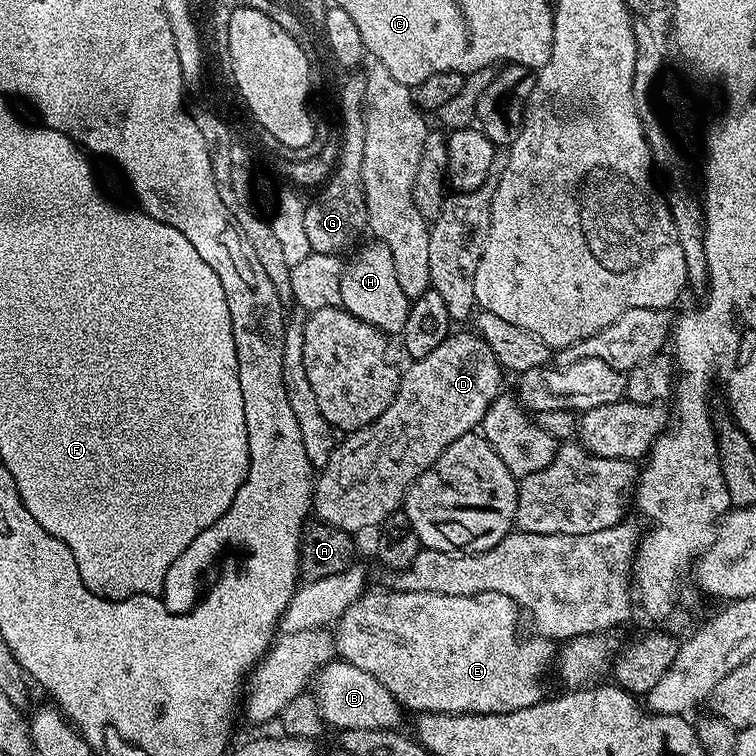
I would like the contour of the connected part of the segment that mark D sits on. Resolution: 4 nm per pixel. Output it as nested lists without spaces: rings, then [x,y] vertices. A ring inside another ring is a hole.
[[[472,330],[453,331],[438,350],[426,354],[426,358],[411,361],[407,366],[408,369],[403,369],[392,404],[366,426],[347,433],[333,448],[326,466],[319,469],[312,489],[312,512],[323,524],[338,526],[353,534],[359,534],[363,528],[379,529],[381,522],[403,505],[408,487],[440,457],[442,450],[446,450],[450,442],[479,429],[486,410],[502,392],[502,369],[498,358],[494,358],[494,350],[490,350],[484,339]]]

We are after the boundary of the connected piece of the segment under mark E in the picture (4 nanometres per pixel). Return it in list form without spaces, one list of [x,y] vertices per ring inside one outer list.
[[[387,590],[388,592],[365,591],[363,596],[342,614],[342,618],[334,625],[334,648],[339,659],[358,666],[366,670],[366,674],[374,674],[386,690],[400,701],[405,709],[413,708],[413,713],[421,712],[469,712],[470,714],[502,714],[503,712],[513,712],[522,710],[526,706],[534,706],[538,701],[545,699],[544,675],[550,672],[554,661],[558,655],[558,648],[551,640],[545,636],[532,634],[529,640],[520,637],[520,616],[522,609],[519,604],[511,600],[506,594],[497,592],[487,592],[486,594],[474,594],[473,596],[451,596],[450,594],[426,594],[425,592],[398,592]]]

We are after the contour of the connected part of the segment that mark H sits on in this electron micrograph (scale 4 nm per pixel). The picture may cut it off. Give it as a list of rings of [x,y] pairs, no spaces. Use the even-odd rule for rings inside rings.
[[[370,240],[345,263],[341,283],[341,307],[360,321],[373,325],[381,332],[394,336],[403,333],[411,301],[406,298],[394,269],[394,258],[386,244]]]

